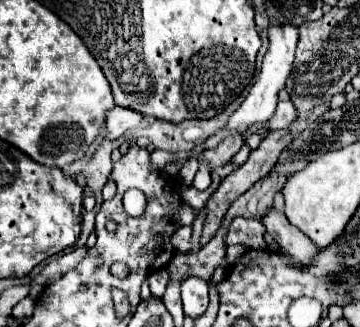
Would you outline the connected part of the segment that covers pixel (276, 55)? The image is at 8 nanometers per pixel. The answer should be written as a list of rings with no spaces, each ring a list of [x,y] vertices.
[[[270,24],[268,26],[268,38],[270,38],[270,46],[268,46],[268,52],[264,54],[264,60],[262,60],[262,68],[260,68],[260,76],[258,80],[254,82],[248,98],[242,102],[242,106],[230,116],[228,120],[228,128],[230,130],[222,130],[218,134],[212,134],[210,138],[206,138],[202,144],[194,147],[192,152],[192,158],[197,159],[198,156],[207,149],[216,148],[216,144],[220,140],[224,140],[226,136],[230,134],[236,134],[234,128],[238,126],[252,126],[252,124],[264,124],[266,120],[270,120],[270,116],[276,112],[276,102],[278,102],[278,92],[284,88],[284,82],[292,70],[292,62],[294,62],[294,52],[296,52],[296,44],[298,44],[298,26],[296,24]]]

